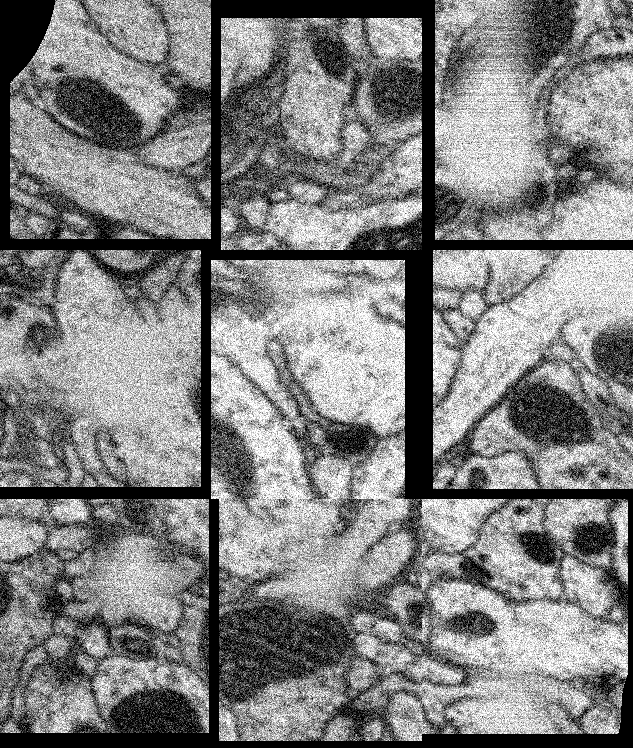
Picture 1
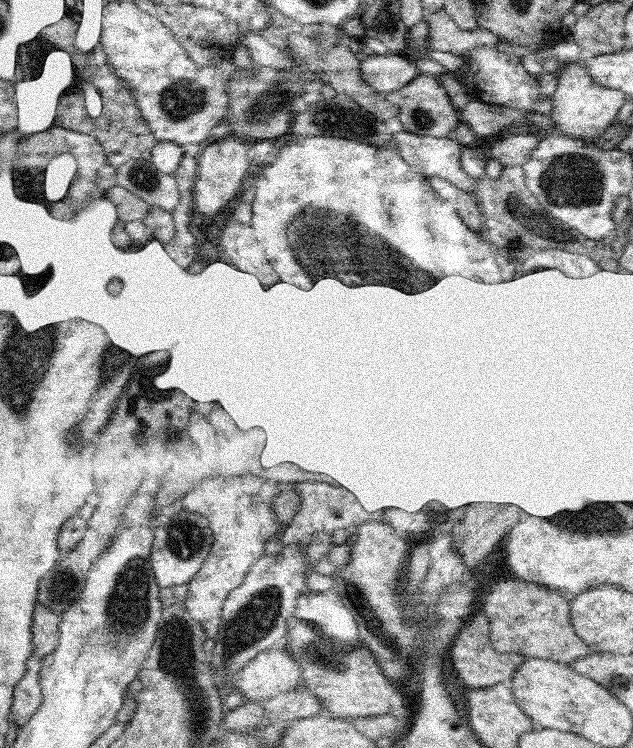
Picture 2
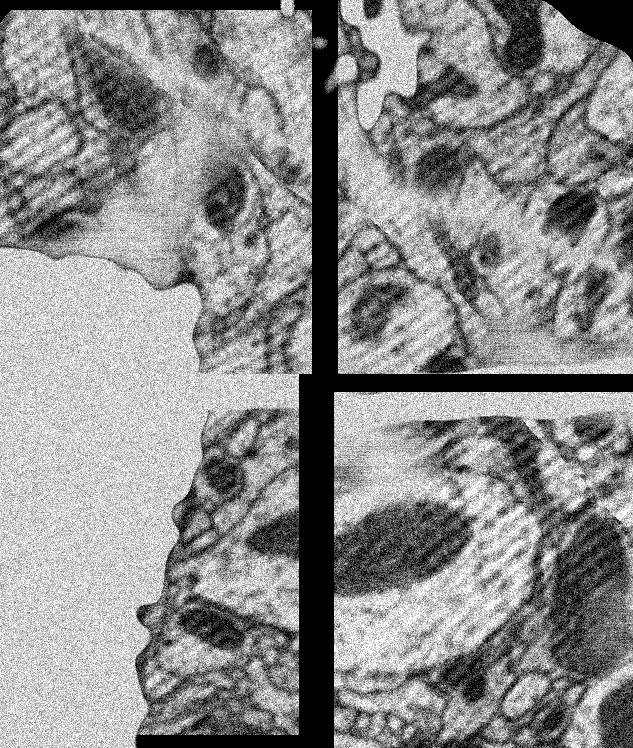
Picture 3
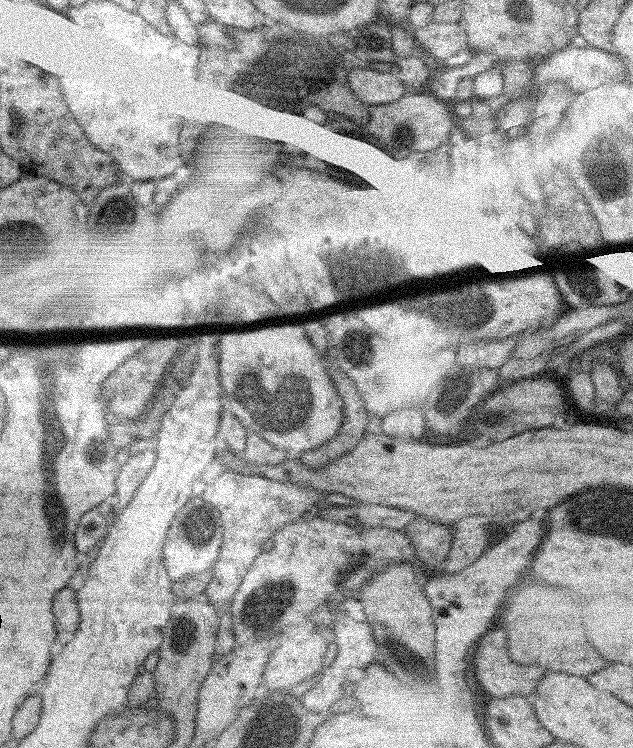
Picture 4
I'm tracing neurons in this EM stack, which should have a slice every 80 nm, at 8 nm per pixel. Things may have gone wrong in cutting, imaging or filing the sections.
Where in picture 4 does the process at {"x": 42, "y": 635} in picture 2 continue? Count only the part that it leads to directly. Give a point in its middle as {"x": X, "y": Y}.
{"x": 67, "y": 617}

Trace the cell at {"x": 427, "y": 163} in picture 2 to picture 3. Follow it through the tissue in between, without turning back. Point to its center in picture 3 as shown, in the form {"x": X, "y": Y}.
{"x": 415, "y": 702}

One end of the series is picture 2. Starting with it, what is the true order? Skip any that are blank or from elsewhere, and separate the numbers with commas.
2, 4, 3, 1

